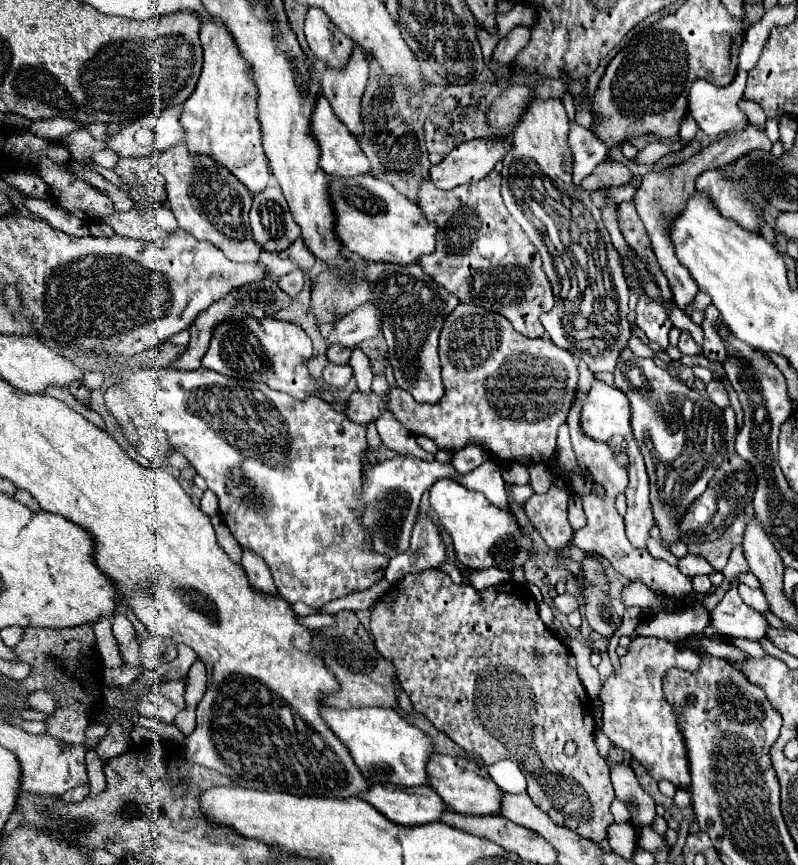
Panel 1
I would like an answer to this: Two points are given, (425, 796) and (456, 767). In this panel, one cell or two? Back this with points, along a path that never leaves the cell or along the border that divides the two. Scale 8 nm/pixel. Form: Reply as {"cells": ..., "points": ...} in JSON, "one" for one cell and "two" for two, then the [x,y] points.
{"cells":"two","points":[[429,785],[432,786],[432,788],[434,788],[434,790],[442,797],[442,800],[444,800],[444,802],[448,805],[449,809]]}

